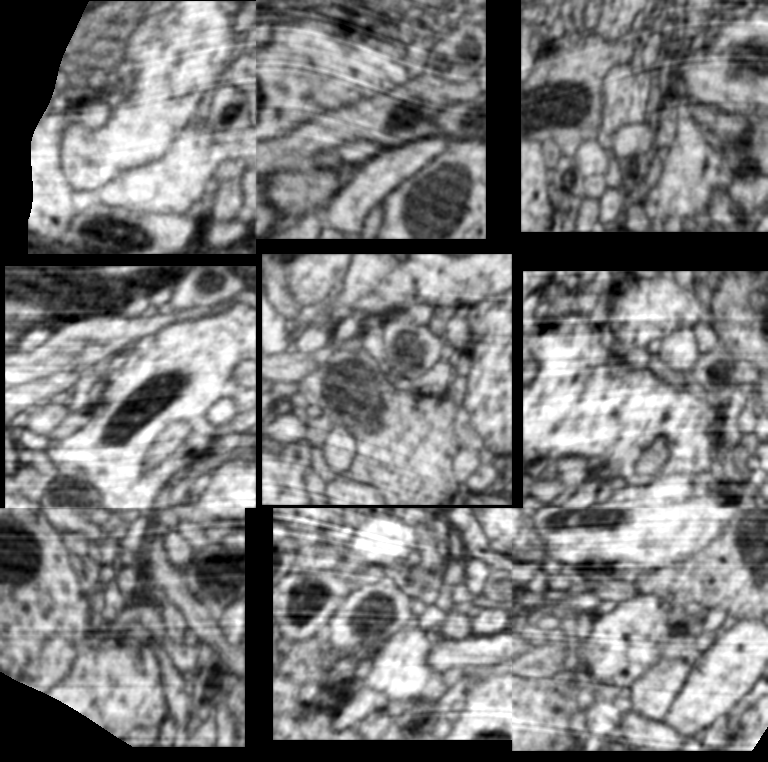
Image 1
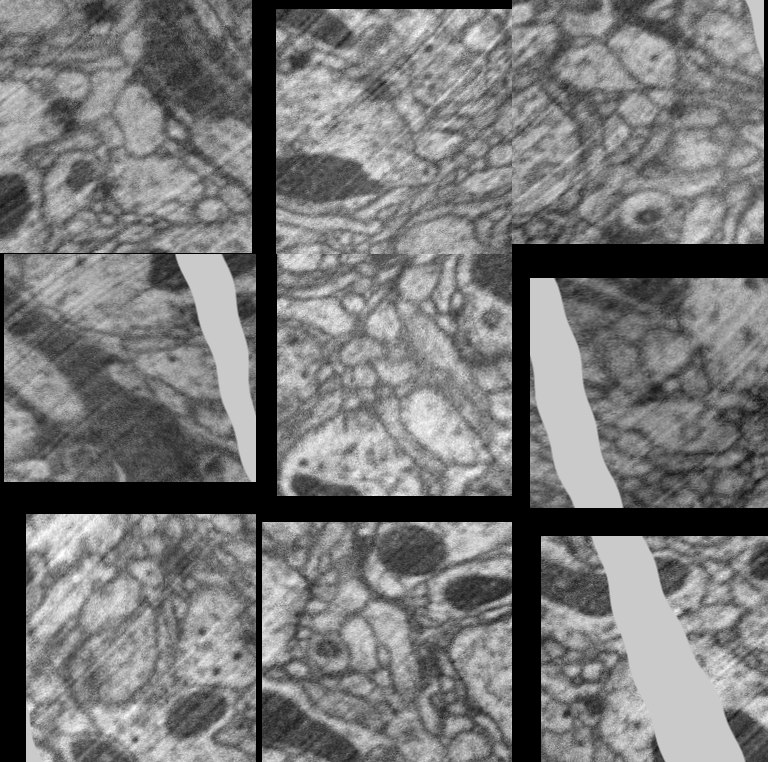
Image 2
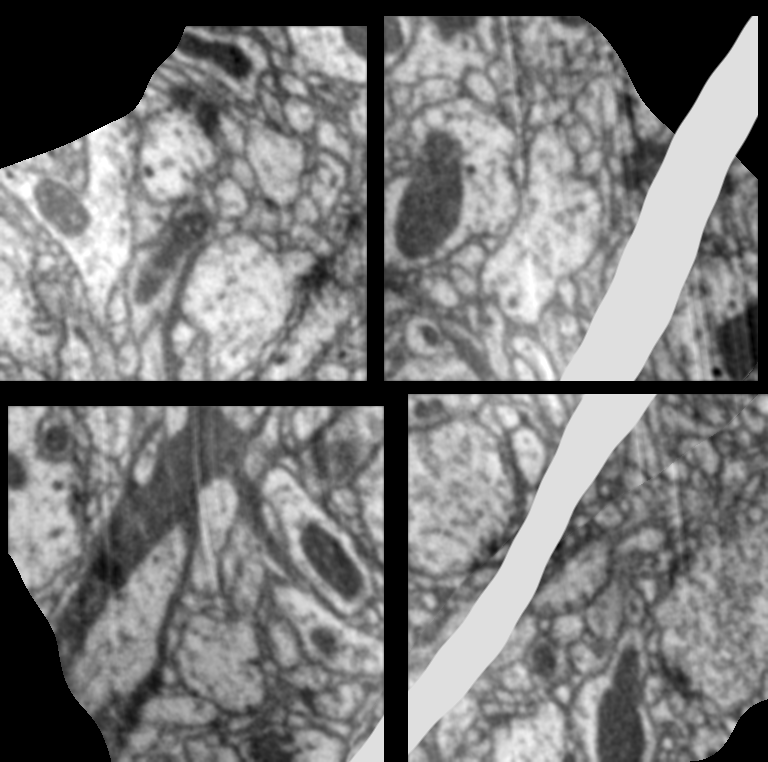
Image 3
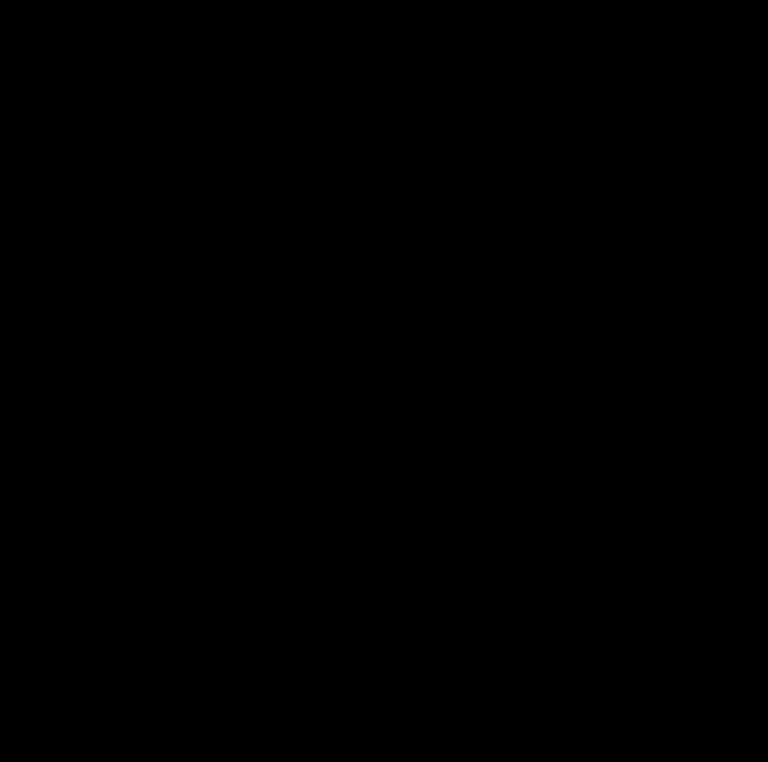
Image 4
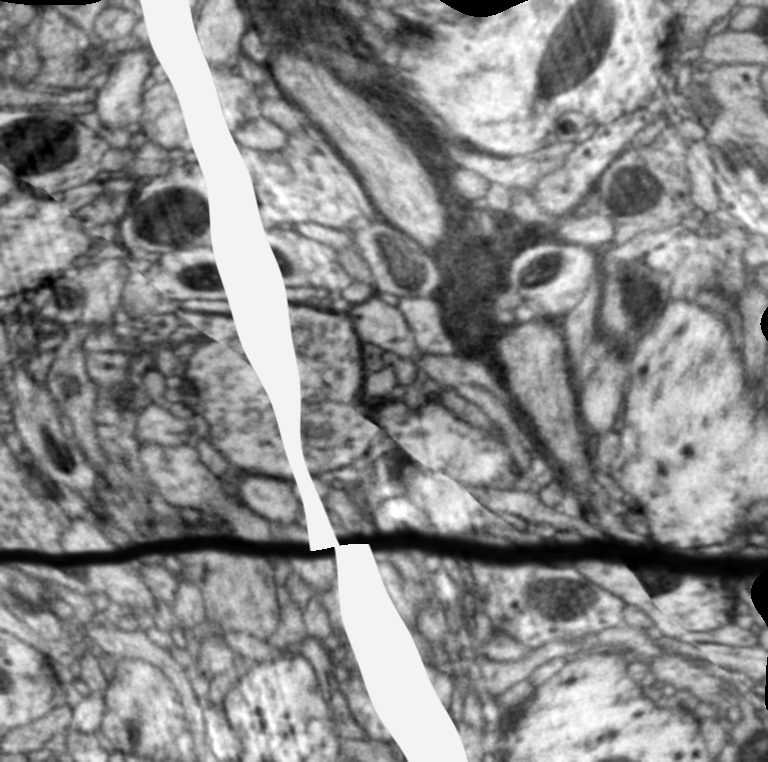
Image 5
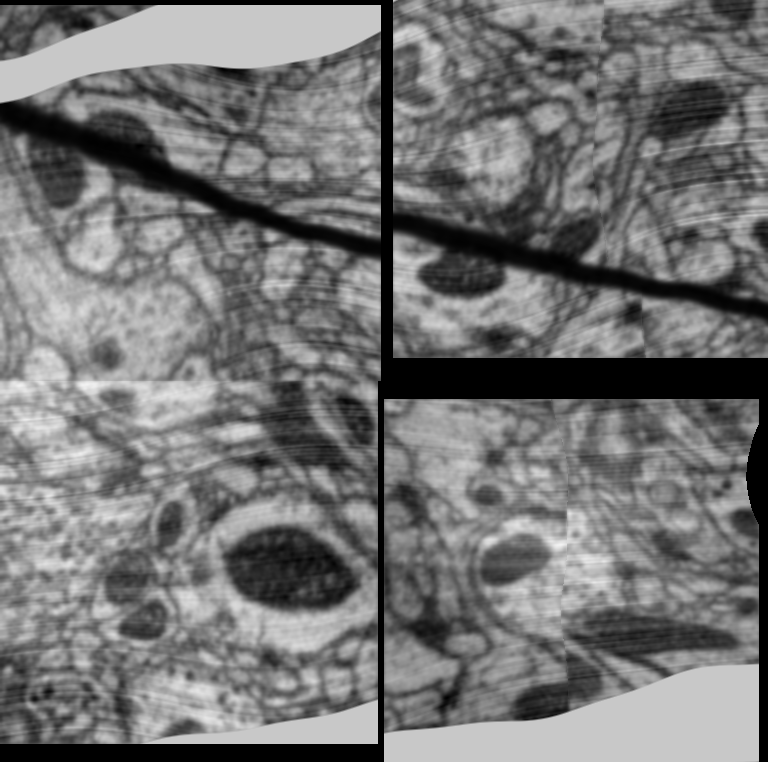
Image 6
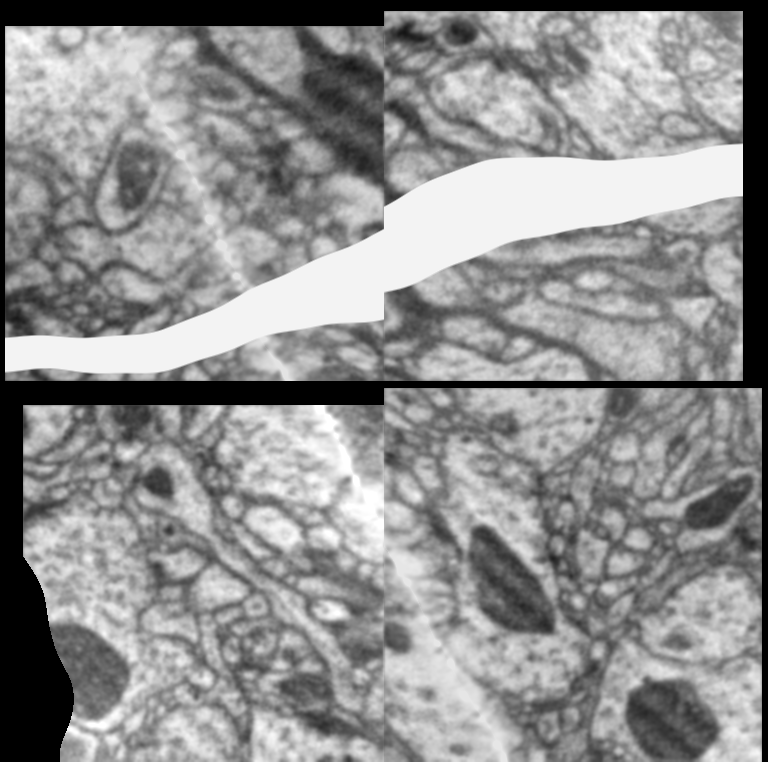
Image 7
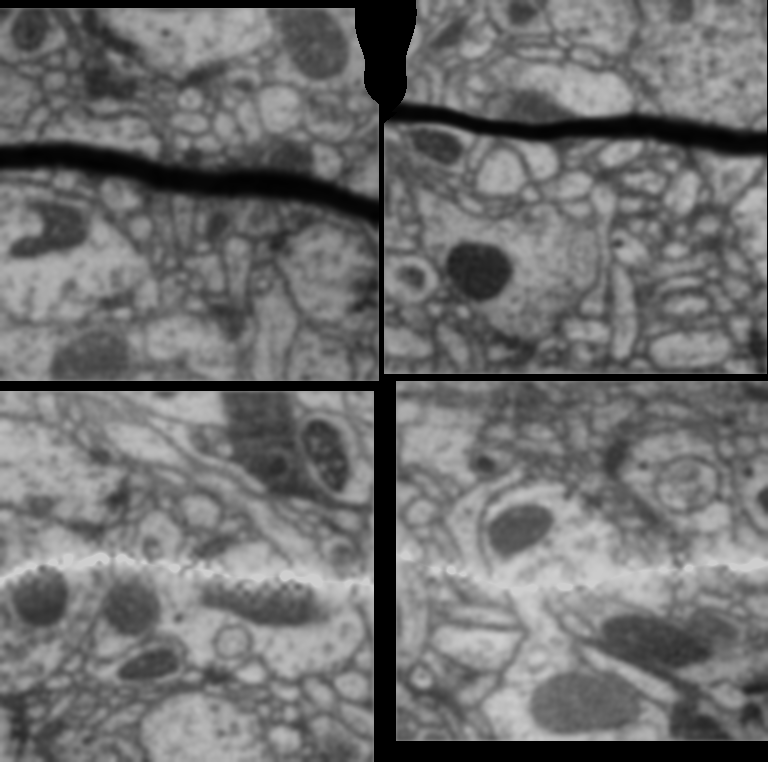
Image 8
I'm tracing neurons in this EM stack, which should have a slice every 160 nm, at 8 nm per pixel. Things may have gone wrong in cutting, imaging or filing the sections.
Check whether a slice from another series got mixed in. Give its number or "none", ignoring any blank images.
none

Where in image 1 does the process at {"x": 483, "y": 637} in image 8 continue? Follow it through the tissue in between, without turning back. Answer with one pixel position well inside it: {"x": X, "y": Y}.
{"x": 348, "y": 215}

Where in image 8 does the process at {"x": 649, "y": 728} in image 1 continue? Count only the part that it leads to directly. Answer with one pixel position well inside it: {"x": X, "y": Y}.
{"x": 623, "y": 314}

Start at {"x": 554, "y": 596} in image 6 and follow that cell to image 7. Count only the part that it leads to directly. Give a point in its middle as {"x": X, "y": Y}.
{"x": 499, "y": 97}

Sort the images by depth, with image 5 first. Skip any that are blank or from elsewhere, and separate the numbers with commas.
5, 2, 3, 7, 1, 8, 6

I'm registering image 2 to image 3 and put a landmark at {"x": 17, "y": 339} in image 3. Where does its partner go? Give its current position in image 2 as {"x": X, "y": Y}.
{"x": 107, "y": 600}

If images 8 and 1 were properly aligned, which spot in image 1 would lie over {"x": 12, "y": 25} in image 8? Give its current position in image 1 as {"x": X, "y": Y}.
{"x": 403, "y": 375}

